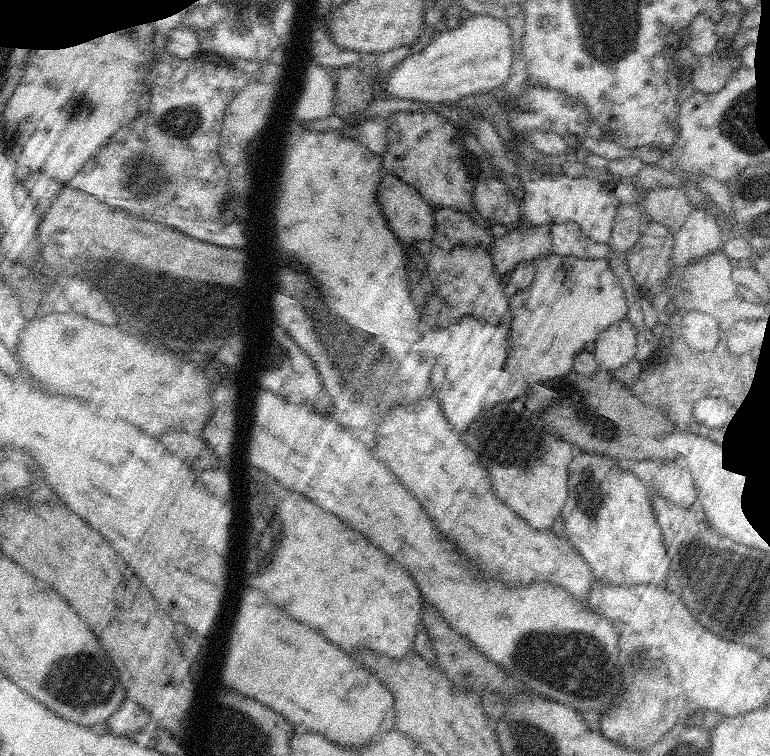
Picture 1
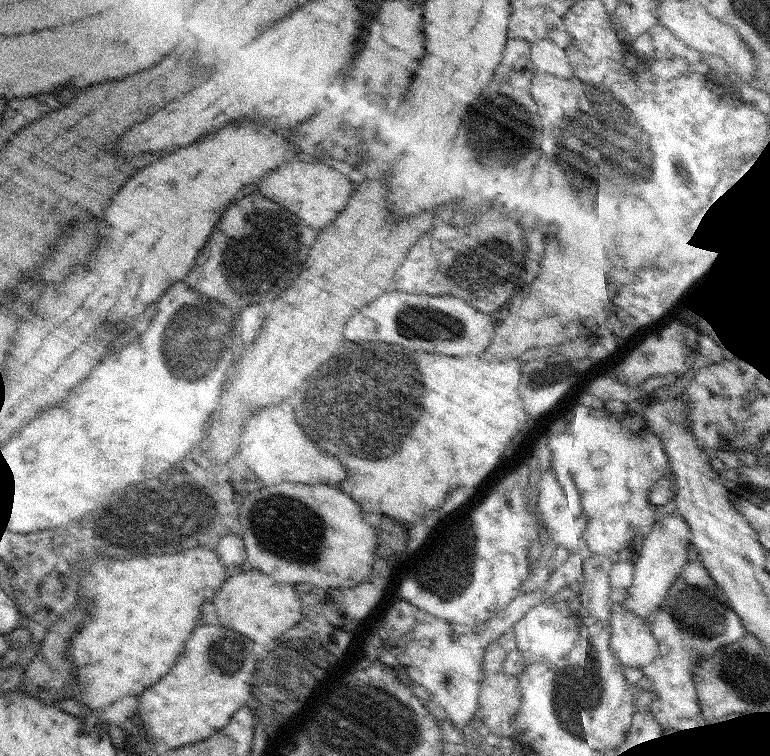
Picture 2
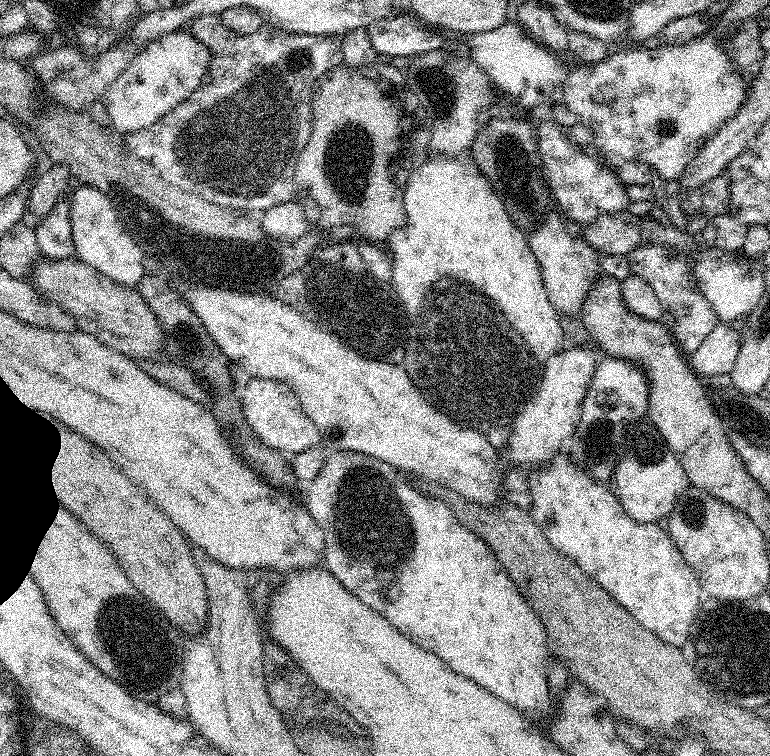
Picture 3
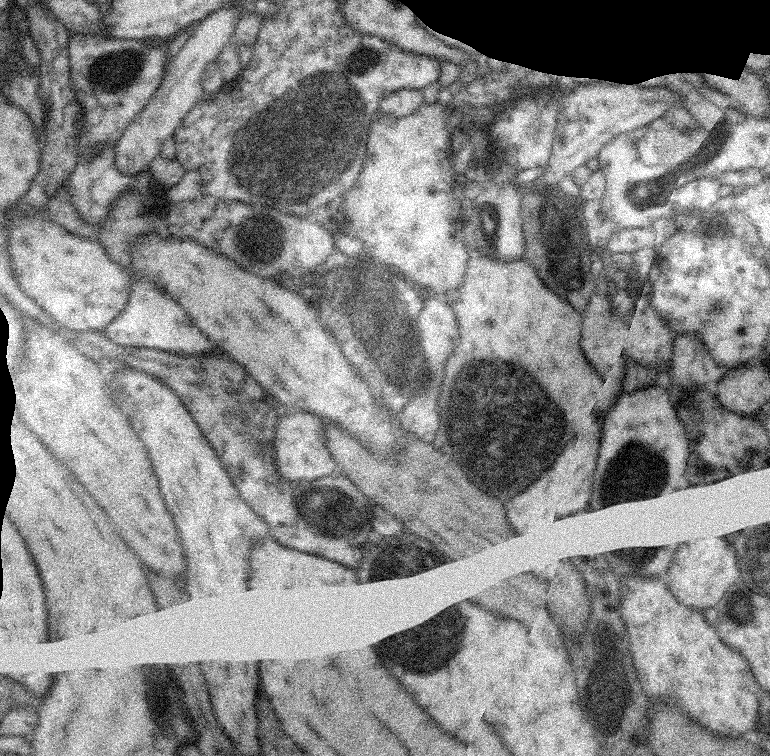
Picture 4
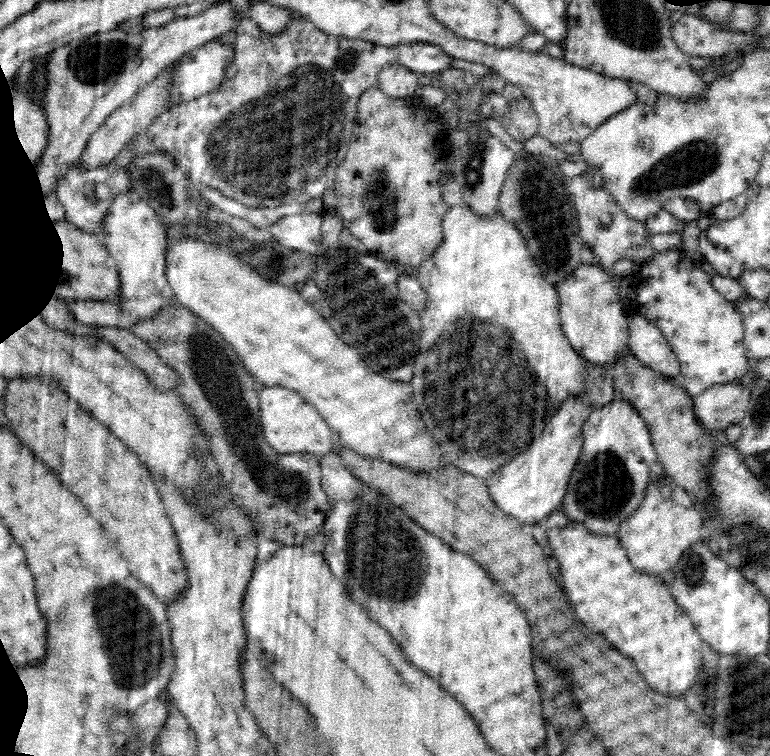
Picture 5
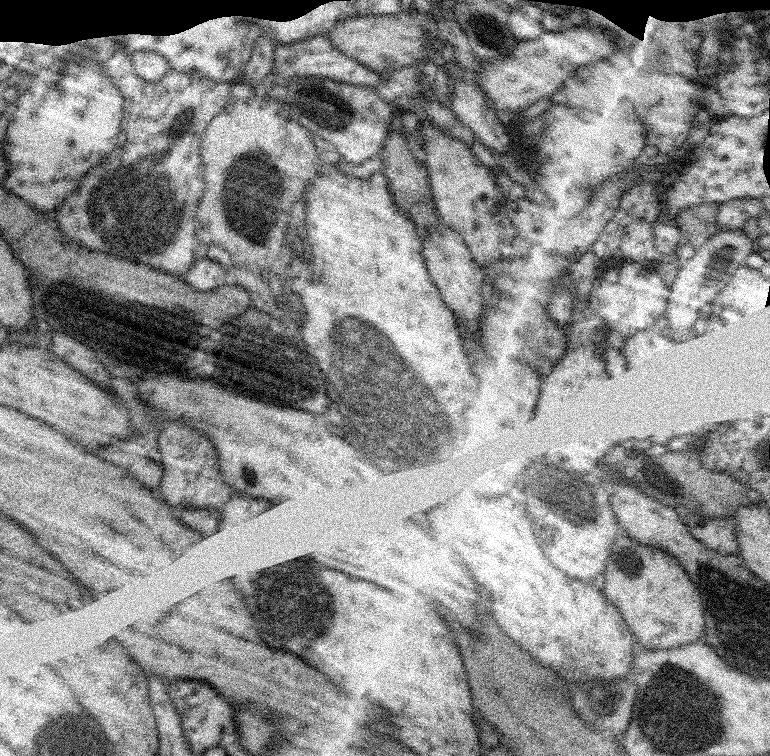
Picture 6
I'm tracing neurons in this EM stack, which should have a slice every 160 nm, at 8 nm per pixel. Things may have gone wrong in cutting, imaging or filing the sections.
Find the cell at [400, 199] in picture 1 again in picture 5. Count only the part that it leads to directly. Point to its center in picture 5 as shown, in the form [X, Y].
[595, 323]

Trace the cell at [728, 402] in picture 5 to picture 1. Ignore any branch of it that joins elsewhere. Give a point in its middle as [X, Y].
[615, 348]

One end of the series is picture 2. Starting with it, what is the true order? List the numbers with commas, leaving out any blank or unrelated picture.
2, 4, 5, 3, 6, 1

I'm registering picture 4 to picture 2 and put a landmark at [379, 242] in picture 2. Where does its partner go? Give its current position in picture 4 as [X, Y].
[347, 407]

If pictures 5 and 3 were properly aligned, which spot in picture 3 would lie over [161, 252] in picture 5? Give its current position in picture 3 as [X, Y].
[138, 259]

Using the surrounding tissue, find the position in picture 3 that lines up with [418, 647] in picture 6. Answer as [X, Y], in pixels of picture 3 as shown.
[480, 571]

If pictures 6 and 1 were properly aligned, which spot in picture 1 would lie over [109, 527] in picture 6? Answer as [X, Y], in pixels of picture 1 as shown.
[132, 493]

